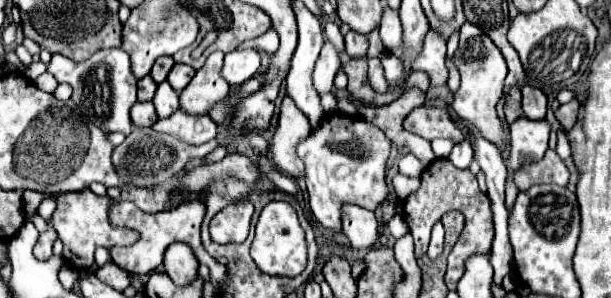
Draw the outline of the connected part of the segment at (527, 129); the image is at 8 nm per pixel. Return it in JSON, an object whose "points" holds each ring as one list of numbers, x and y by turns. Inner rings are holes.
{"points":[[519,117,509,125,511,135,511,155,509,155,509,177,507,177,507,211,513,209,513,201,517,197,517,187,513,185,513,173,519,169,519,161,537,161,547,151,551,127,545,119,529,121,527,117]]}

